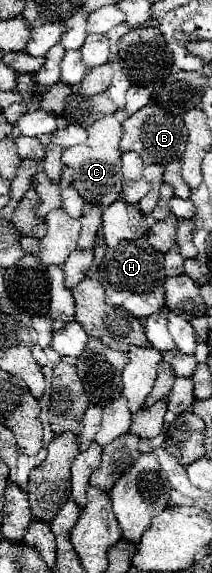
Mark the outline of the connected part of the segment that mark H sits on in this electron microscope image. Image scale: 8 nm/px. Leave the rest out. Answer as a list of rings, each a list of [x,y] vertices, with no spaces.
[[[145,238],[121,242],[119,246],[107,250],[97,276],[105,288],[105,300],[109,306],[119,306],[129,310],[137,318],[147,318],[149,314],[159,312],[165,306],[165,266],[163,254],[157,252]]]

